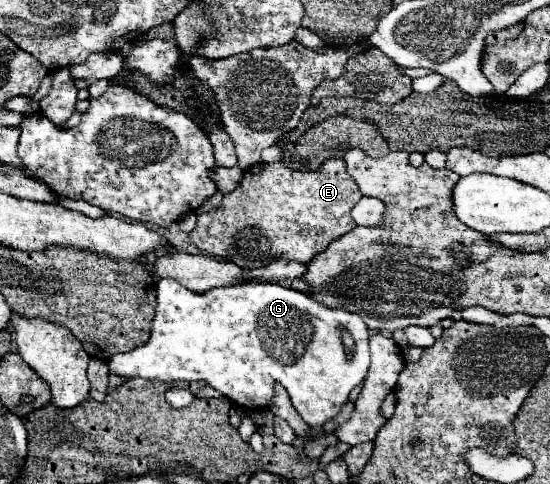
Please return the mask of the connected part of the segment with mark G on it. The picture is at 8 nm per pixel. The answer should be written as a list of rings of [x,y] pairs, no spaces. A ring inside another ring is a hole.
[[[162,278],[156,284],[156,316],[150,340],[126,354],[108,360],[110,374],[122,378],[156,378],[160,382],[208,382],[214,390],[246,410],[266,410],[272,406],[274,384],[282,384],[296,412],[312,428],[336,418],[348,394],[368,372],[368,328],[360,316],[342,308],[326,308],[308,294],[272,282],[252,282],[228,288],[214,288],[204,294],[184,288],[180,282]]]

